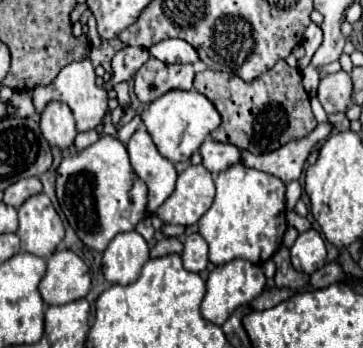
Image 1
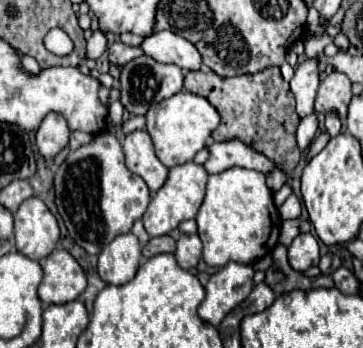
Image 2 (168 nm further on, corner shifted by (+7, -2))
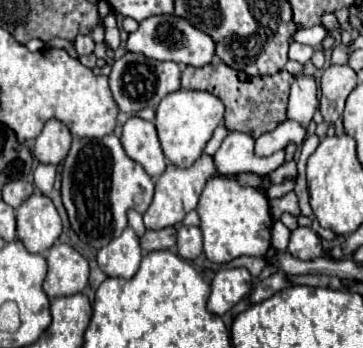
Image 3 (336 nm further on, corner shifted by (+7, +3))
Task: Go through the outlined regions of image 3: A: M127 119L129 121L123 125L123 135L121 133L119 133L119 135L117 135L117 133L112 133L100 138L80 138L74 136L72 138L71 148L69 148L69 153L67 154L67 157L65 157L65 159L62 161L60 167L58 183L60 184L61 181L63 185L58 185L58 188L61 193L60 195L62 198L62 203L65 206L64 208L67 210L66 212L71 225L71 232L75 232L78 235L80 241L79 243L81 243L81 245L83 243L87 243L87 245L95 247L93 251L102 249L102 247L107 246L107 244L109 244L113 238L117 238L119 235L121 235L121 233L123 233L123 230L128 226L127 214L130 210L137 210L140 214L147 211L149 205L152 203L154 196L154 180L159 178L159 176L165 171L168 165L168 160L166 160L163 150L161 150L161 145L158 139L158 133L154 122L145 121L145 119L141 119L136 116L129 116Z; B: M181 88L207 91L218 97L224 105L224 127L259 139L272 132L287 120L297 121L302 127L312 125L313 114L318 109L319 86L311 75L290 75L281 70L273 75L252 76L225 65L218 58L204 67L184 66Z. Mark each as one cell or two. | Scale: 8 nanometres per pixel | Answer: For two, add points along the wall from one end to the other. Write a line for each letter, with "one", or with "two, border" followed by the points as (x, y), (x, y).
A: two, border (119, 135), (120, 145), (124, 152), (153, 180)
B: two, border (294, 76), (289, 84), (286, 106), (287, 119)

